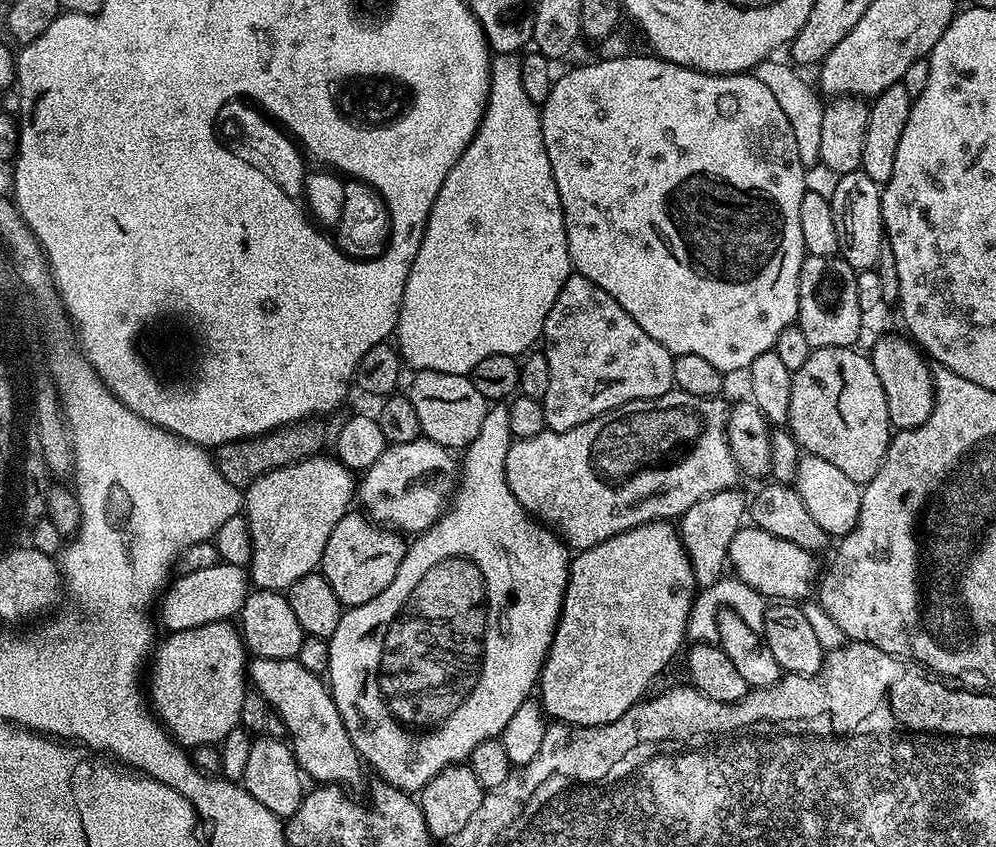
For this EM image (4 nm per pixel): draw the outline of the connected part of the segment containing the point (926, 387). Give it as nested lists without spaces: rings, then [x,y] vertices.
[[[884,336],[873,346],[872,352],[870,351],[874,374],[878,374],[882,390],[886,390],[890,422],[896,430],[922,426],[922,422],[930,418],[932,407],[936,405],[936,391],[932,388],[932,370],[929,361],[911,339],[901,336]]]

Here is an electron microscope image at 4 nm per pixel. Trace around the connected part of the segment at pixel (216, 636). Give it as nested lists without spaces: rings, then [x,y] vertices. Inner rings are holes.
[[[214,620],[201,628],[184,628],[180,632],[168,632],[165,640],[155,645],[150,660],[152,673],[146,676],[146,695],[150,707],[161,724],[167,728],[177,745],[188,750],[219,745],[221,740],[238,727],[242,714],[242,698],[246,691],[246,669],[250,656],[244,646],[244,637],[235,623]]]

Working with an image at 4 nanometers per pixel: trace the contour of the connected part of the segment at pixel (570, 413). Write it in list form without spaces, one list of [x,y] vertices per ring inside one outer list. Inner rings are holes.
[[[573,274],[562,286],[550,314],[546,314],[542,351],[550,366],[550,387],[542,401],[546,414],[546,425],[553,432],[565,432],[603,412],[614,410],[632,400],[649,400],[673,391],[673,355],[667,352],[606,290],[602,290],[590,278]]]

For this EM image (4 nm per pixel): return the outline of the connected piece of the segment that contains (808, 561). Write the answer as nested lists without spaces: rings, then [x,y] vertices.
[[[741,526],[734,534],[728,550],[728,564],[730,568],[733,568],[731,571],[736,578],[753,587],[762,596],[766,598],[776,596],[772,598],[777,598],[782,602],[798,602],[802,600],[802,596],[808,596],[811,592],[813,595],[818,584],[816,560],[817,557],[802,546],[788,542],[786,538],[778,538],[774,534],[755,526]]]

